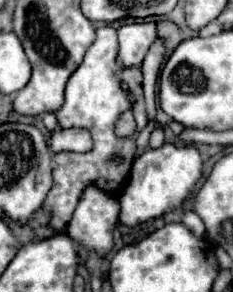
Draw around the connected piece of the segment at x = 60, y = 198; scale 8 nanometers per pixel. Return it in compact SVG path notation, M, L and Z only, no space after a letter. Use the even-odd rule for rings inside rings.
M102 26L96 30L96 40L88 48L82 64L70 76L70 80L66 84L66 102L56 112L56 118L58 118L62 128L74 128L74 126L86 128L86 130L90 130L92 140L94 140L94 148L86 154L60 152L60 154L52 156L52 160L54 160L54 186L48 192L44 208L48 208L52 212L50 224L58 230L70 222L72 212L82 196L82 190L88 184L96 184L96 186L104 188L106 192L110 192L114 198L120 198L120 194L122 194L120 188L122 188L122 184L128 182L128 174L130 174L130 168L134 162L136 142L134 142L134 138L118 138L114 134L114 124L116 124L118 116L124 110L128 110L128 106L130 106L122 88L120 88L122 82L126 82L128 88L138 98L138 102L134 104L134 120L136 120L136 128L142 130L148 124L146 108L144 108L144 94L142 94L142 70L140 70L140 66L130 66L130 70L126 70L124 66L118 66L116 30L112 26ZM116 156L122 158L120 164L112 162L112 158L116 158Z

